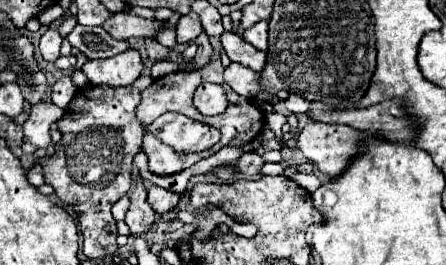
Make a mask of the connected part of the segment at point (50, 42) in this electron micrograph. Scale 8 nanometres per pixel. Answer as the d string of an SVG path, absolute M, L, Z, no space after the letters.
M63 18L53 20L47 26L47 30L45 30L45 34L41 36L41 42L39 42L39 52L49 62L55 62L59 58L59 46L61 46L61 40L63 40L61 34L59 34L61 24L63 24Z

